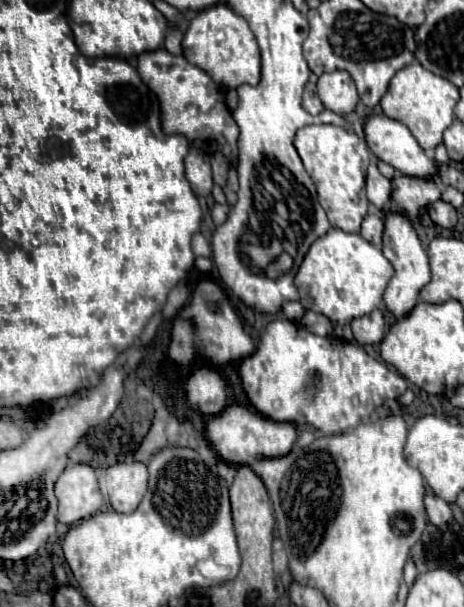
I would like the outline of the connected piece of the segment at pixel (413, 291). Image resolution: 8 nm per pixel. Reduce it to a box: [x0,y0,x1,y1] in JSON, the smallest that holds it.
[383,211,431,317]

